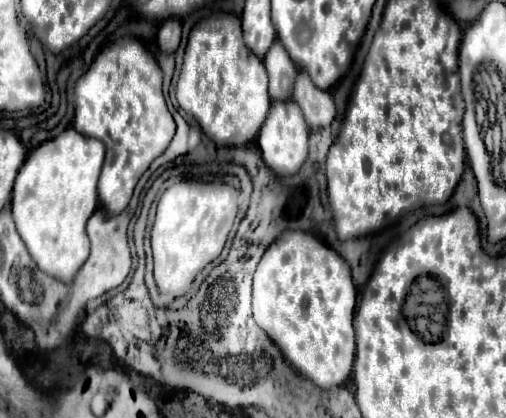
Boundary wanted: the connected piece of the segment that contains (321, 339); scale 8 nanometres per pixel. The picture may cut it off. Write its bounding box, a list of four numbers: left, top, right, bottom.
[252,230,356,390]

